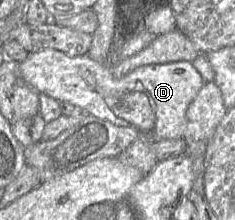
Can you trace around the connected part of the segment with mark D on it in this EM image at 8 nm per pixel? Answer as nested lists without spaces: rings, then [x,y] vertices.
[[[46,49],[37,53],[29,53],[28,57],[19,63],[19,71],[26,83],[39,94],[79,106],[89,114],[102,120],[108,120],[117,126],[135,129],[140,138],[152,138],[153,140],[183,138],[187,108],[205,83],[192,63],[177,61],[140,66],[122,78],[113,76],[111,64],[113,63],[108,60],[107,63],[96,62],[87,54],[70,57],[58,50]]]

